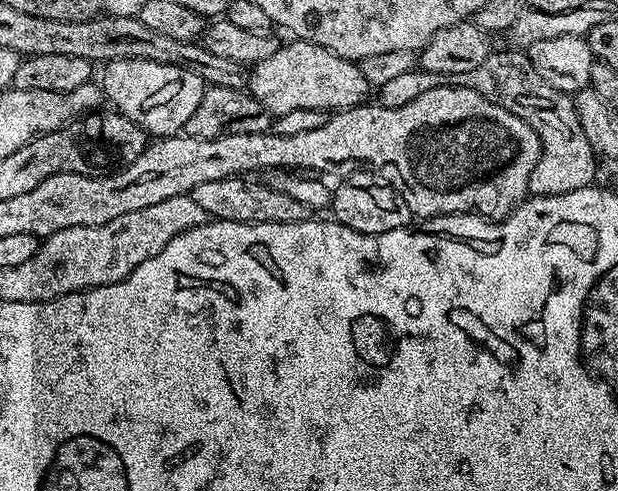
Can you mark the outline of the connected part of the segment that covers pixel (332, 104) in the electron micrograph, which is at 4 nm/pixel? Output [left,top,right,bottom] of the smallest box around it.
[248,41,372,117]

